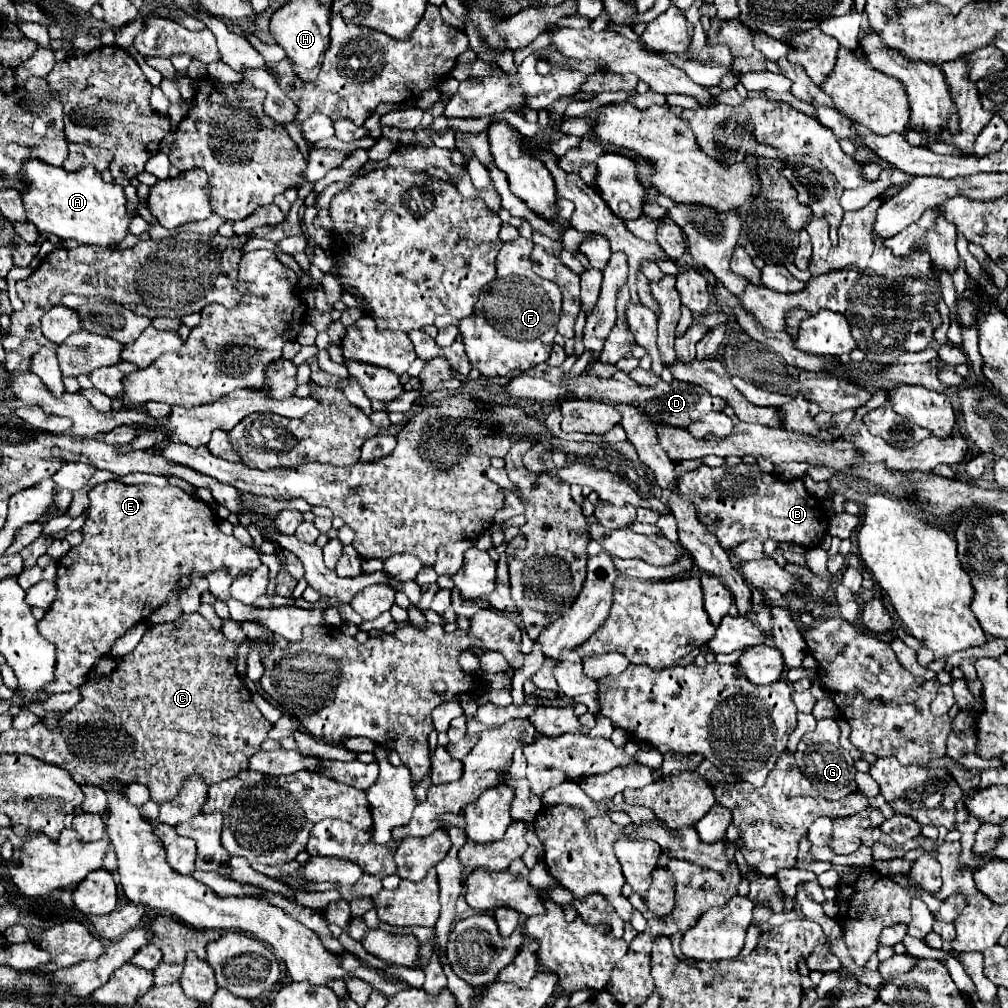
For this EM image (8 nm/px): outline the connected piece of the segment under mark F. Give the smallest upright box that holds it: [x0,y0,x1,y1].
[460,238,562,378]

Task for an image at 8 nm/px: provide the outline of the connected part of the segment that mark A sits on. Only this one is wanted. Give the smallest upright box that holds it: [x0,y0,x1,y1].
[22,160,134,250]

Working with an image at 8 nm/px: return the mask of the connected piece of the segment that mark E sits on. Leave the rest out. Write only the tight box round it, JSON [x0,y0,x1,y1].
[38,480,262,696]

